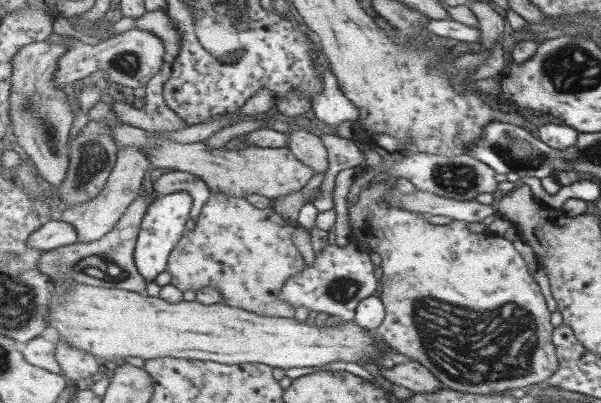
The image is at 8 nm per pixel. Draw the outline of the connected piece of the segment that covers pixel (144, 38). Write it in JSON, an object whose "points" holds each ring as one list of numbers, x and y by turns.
{"points":[[138,27,106,38,95,45,75,41,59,59,55,73,55,85,71,90,72,84,80,77,88,76,95,71,105,71,113,82,126,87,145,88,150,83,150,79,156,73,160,73,166,60,165,55,165,41,158,34]]}

